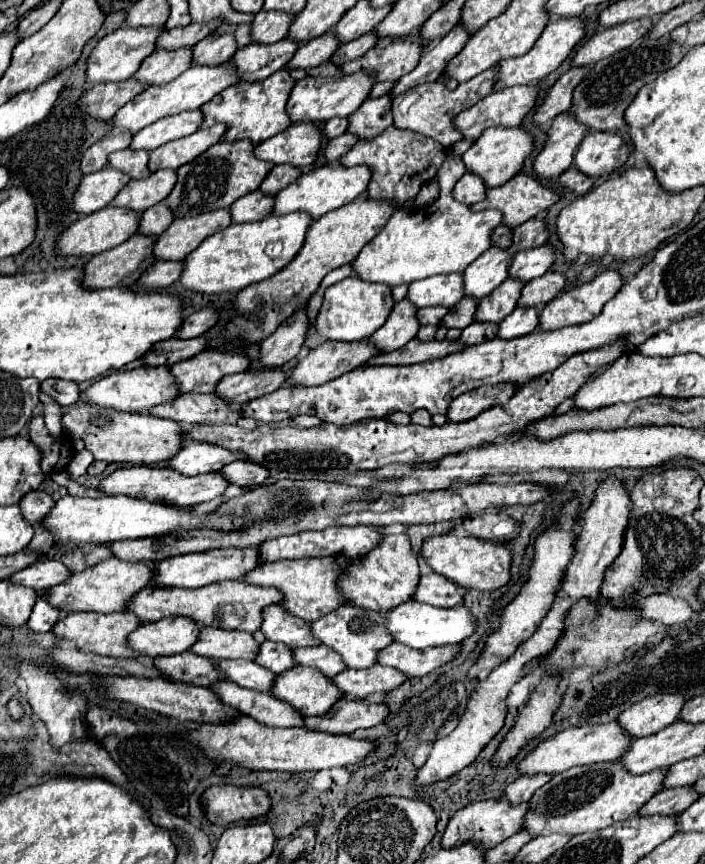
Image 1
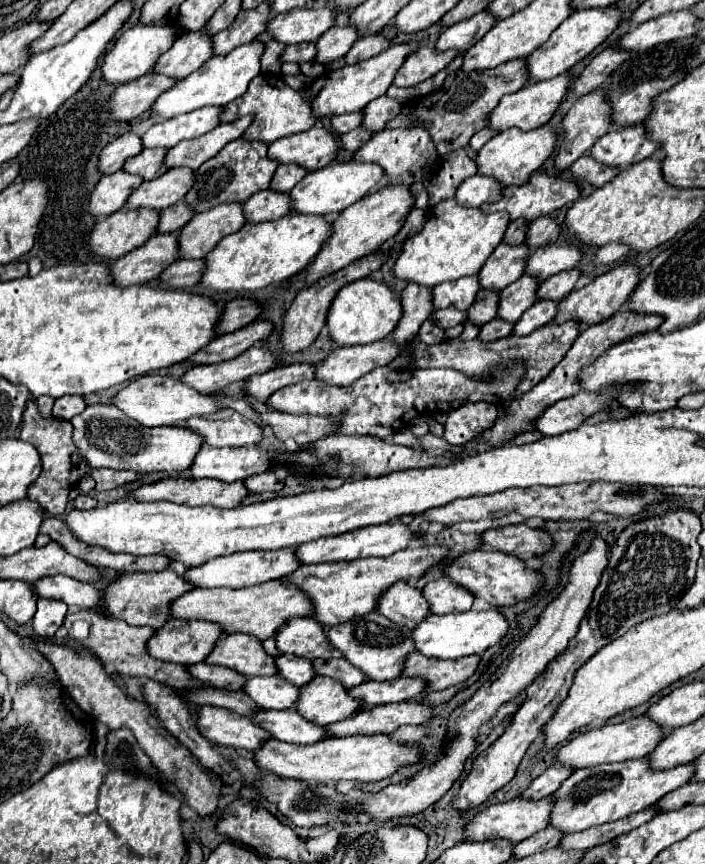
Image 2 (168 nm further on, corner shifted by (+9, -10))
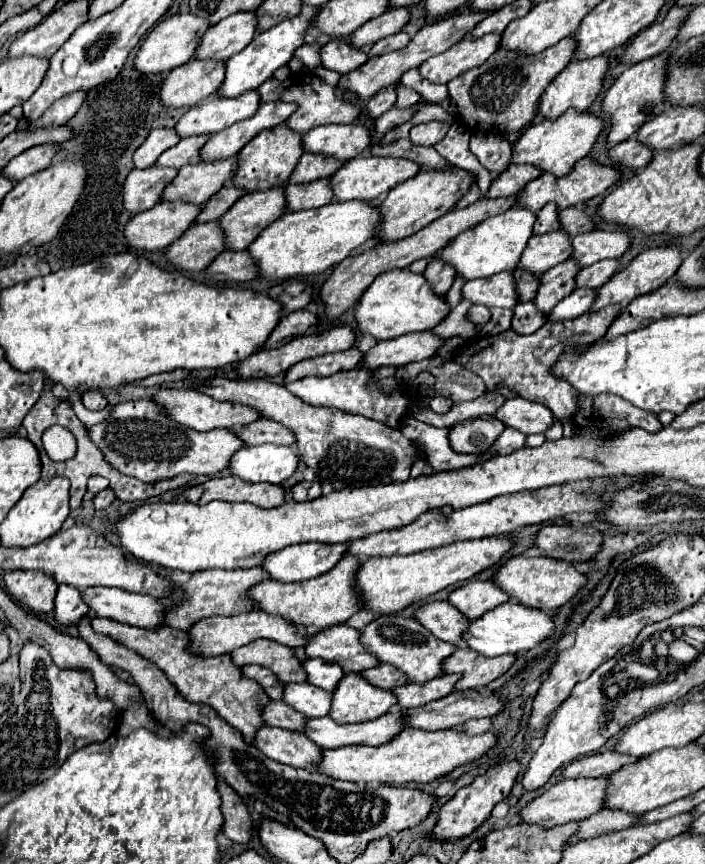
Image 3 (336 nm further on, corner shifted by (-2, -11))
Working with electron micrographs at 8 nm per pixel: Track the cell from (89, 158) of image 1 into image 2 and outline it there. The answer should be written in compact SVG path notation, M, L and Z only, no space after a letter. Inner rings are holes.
M125 133L113 143L109 143L99 157L99 167L103 173L115 173L123 167L123 163L131 157L137 157L143 151L141 137L135 133Z

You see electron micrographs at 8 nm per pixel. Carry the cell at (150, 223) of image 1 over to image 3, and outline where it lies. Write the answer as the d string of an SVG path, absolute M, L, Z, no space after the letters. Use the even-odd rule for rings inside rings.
M224 186L224 188L218 190L206 204L202 204L202 212L198 214L196 222L218 220L240 196L244 196L244 190L232 188L232 186Z

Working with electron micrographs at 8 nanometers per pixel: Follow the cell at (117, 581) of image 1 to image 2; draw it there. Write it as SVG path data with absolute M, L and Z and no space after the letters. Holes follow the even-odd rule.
M171 567L163 571L129 573L109 583L109 587L103 591L103 603L105 603L105 611L109 615L115 615L117 619L123 619L131 625L149 625L153 629L161 629L169 619L173 619L169 611L171 603L191 589L193 585L187 583L185 577L175 573Z

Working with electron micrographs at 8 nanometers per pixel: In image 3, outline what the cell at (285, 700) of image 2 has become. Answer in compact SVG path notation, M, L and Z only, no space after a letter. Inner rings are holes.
M286 684L282 700L304 716L326 716L330 708L330 692L312 684Z

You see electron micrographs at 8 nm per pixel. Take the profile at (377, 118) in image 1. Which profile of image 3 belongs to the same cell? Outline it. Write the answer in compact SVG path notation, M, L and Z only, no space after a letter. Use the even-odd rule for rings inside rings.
M398 86L396 88L396 94L398 94L398 98L396 98L396 108L408 108L408 106L412 106L412 104L416 104L416 102L420 102L420 96L412 90L412 88L406 88L406 86Z

